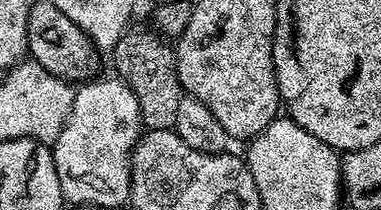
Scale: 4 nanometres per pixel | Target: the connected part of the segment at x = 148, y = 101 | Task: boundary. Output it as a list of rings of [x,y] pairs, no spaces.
[[[130,26],[121,35],[111,52],[116,74],[135,93],[139,101],[142,124],[148,130],[175,128],[175,117],[179,117],[179,101],[182,97],[181,82],[177,72],[177,53],[172,42],[158,35],[152,26]]]

